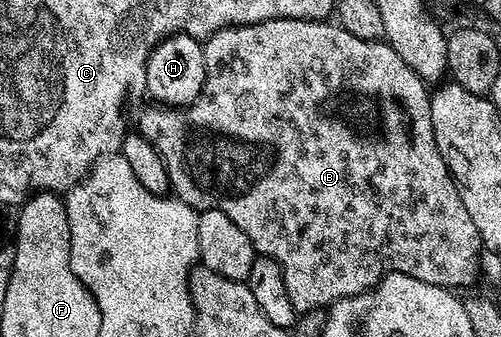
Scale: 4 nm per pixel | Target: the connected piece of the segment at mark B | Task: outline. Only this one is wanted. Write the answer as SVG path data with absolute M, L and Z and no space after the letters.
M269 18L256 24L247 26L229 26L220 32L216 32L210 38L205 39L202 47L204 52L204 64L206 65L206 79L204 88L196 100L187 106L164 106L161 104L149 104L138 114L138 130L144 137L150 141L150 146L156 153L162 157L162 166L166 169L166 178L170 181L173 197L179 198L184 204L188 204L193 210L199 212L203 210L219 210L252 240L255 251L263 258L274 258L276 264L284 272L284 288L288 288L288 300L292 300L292 308L299 315L304 315L309 310L322 310L339 302L342 298L356 296L375 286L384 276L389 274L403 274L404 276L416 276L416 280L424 280L424 284L433 286L444 286L447 288L459 288L458 286L470 286L478 278L478 261L484 255L484 247L480 240L480 232L476 232L476 224L472 224L472 216L468 216L468 208L464 208L464 200L460 200L458 185L454 182L454 177L450 174L450 169L444 164L444 156L440 156L440 148L436 148L436 136L432 132L432 116L430 115L430 94L428 93L427 83L422 78L400 60L398 53L390 47L389 42L385 40L370 41L352 36L351 32L346 32L344 27L335 24L330 20L315 20L312 18Z

